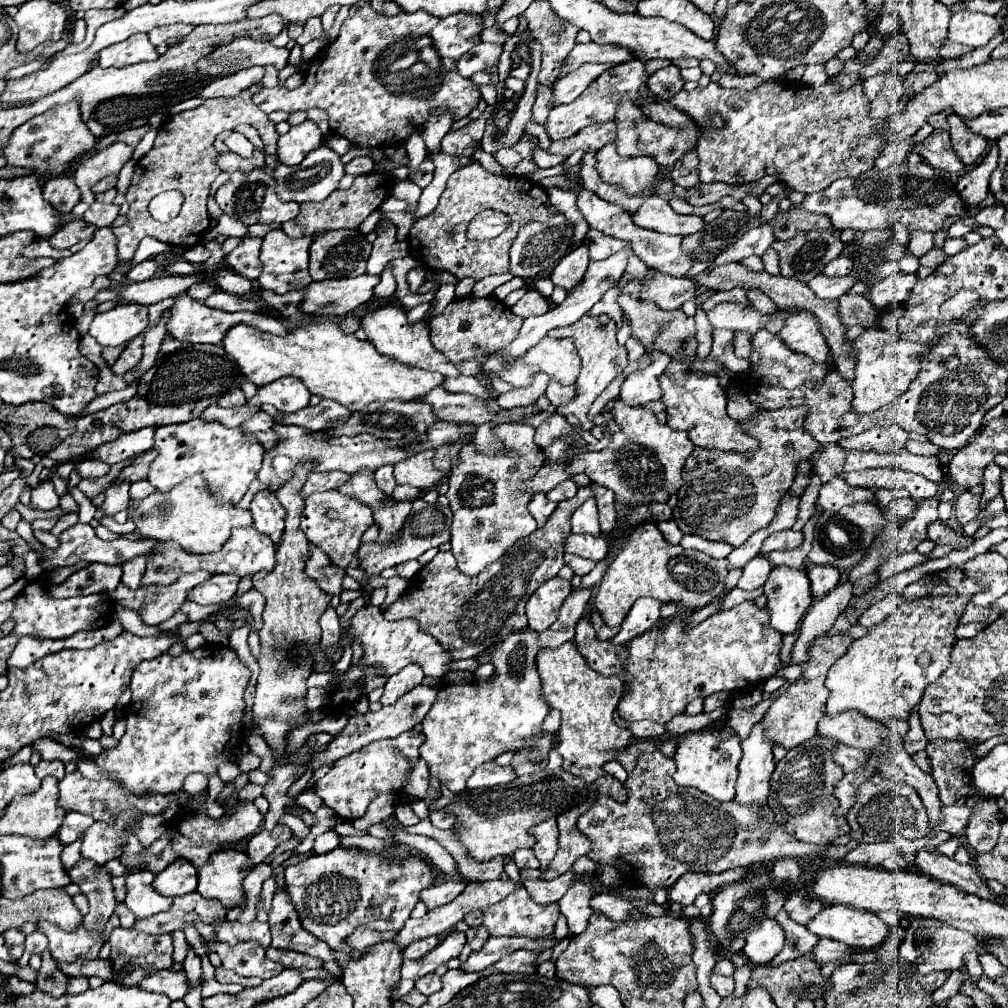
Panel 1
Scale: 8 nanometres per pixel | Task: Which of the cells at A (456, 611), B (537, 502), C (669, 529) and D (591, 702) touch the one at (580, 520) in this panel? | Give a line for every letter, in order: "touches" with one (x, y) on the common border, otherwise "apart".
A: touches (574, 511)
B: apart
C: apart
D: apart

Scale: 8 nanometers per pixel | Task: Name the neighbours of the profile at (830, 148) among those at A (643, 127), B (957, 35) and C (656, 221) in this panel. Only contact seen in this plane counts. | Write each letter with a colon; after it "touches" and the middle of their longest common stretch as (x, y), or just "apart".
A: touches (699, 130)
B: apart
C: apart

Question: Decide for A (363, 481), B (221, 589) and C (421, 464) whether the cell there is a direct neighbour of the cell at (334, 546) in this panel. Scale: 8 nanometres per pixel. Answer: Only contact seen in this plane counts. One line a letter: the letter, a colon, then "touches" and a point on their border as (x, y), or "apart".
A: touches (355, 498)
B: apart
C: apart

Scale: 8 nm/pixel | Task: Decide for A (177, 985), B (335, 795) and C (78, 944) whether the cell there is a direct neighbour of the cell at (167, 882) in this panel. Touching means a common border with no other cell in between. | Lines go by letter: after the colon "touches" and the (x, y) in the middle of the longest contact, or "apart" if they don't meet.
A: apart
B: apart
C: apart

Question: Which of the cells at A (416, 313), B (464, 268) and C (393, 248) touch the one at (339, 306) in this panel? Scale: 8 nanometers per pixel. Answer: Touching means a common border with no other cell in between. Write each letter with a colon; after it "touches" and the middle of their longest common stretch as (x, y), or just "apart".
A: apart
B: apart
C: touches (371, 274)

